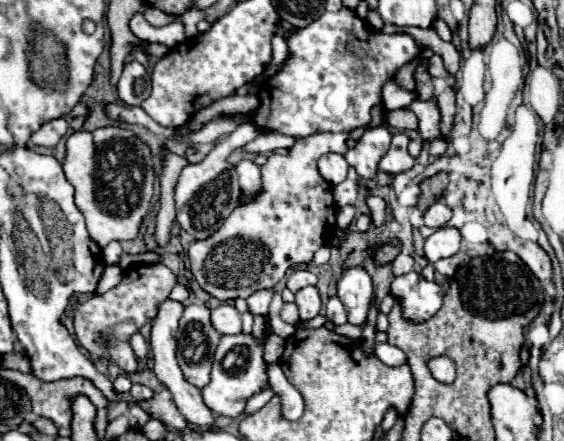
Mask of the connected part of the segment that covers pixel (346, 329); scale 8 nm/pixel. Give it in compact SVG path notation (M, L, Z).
M346 322L346 324L342 324L342 326L334 326L334 332L336 332L336 334L342 334L342 336L350 336L350 338L360 338L364 326L366 326L366 322L364 322L362 326L354 326L354 324L348 324L348 322Z

